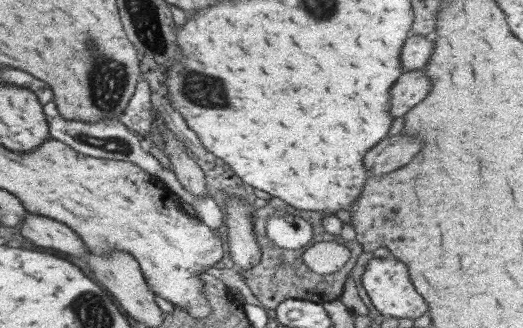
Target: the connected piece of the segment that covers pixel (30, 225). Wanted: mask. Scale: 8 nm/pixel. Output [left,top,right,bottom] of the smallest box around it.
[19,212,87,256]

